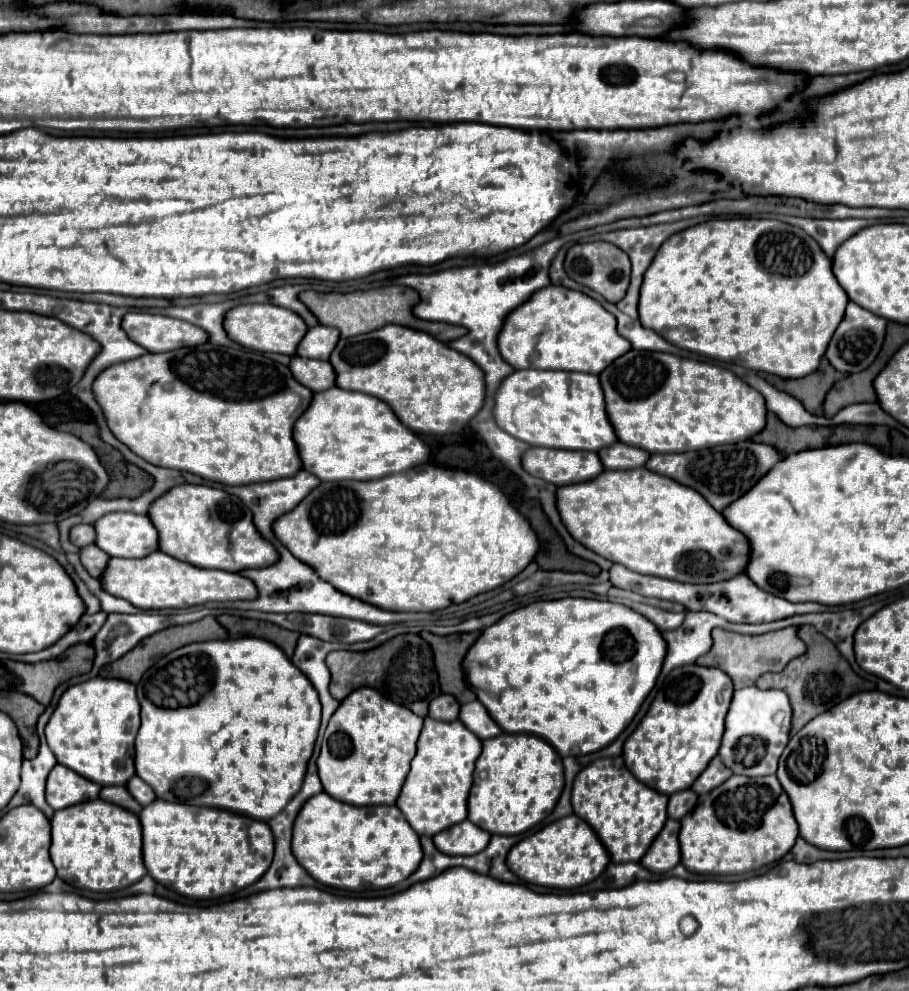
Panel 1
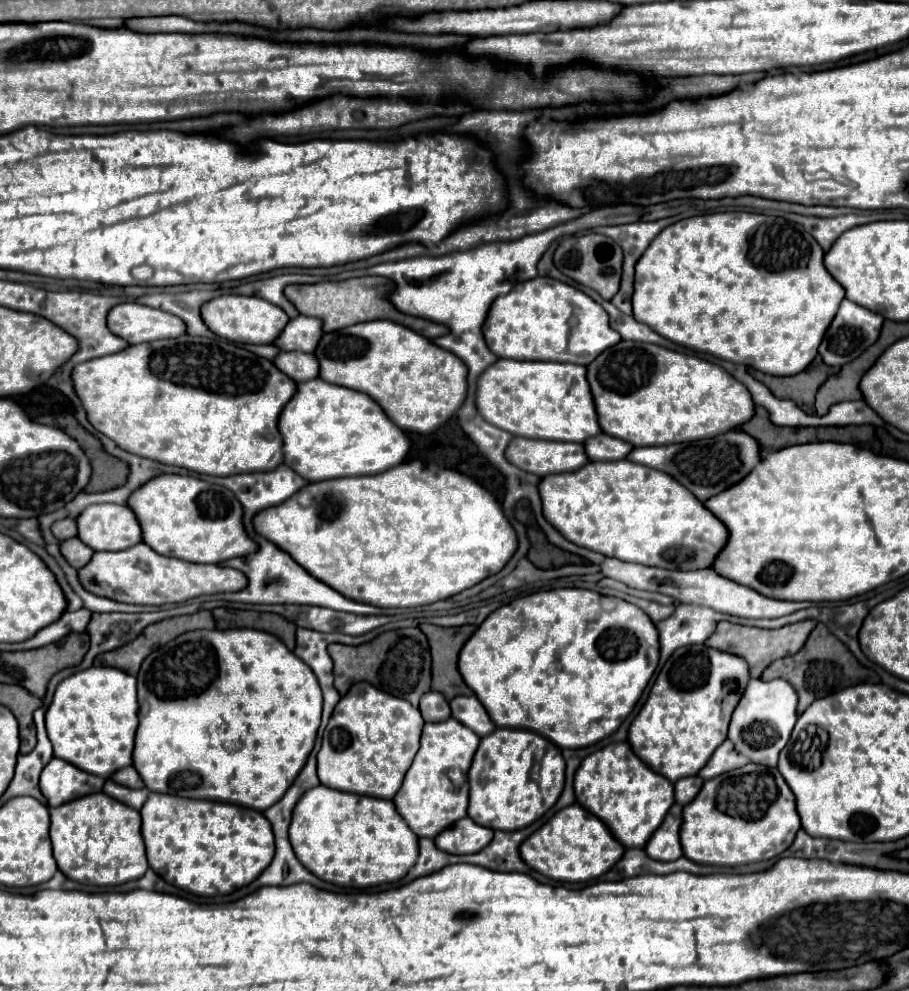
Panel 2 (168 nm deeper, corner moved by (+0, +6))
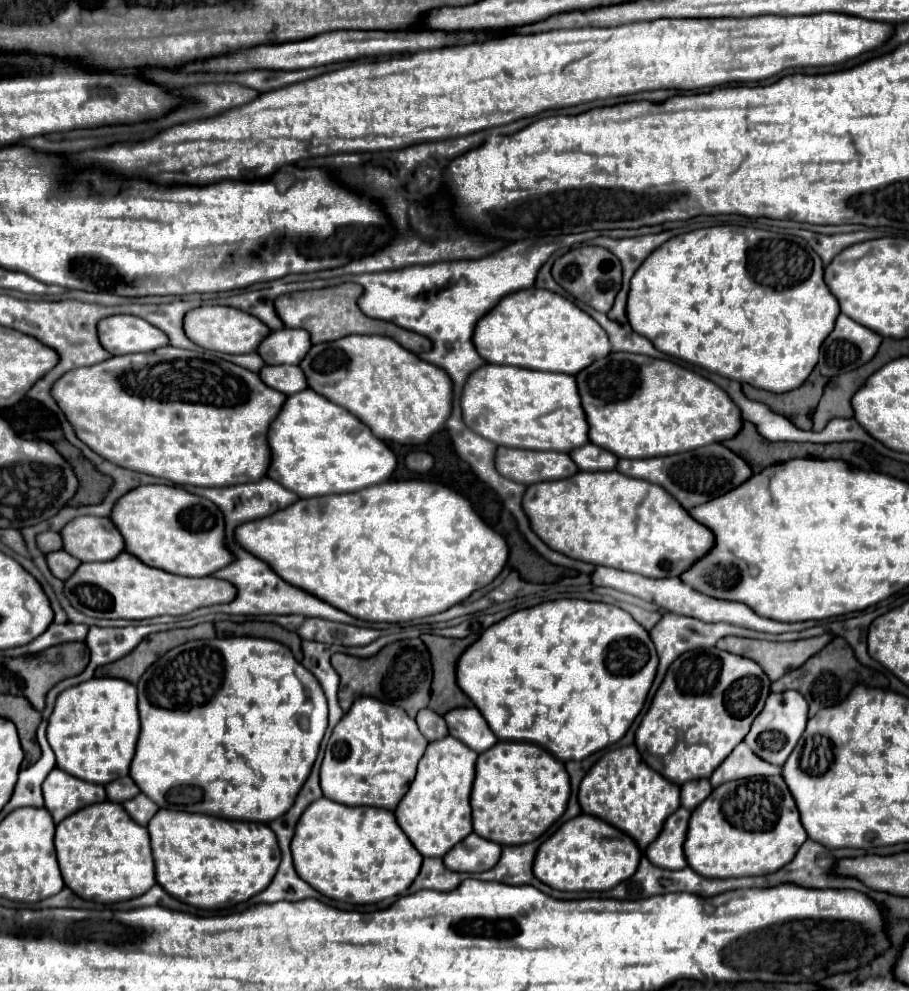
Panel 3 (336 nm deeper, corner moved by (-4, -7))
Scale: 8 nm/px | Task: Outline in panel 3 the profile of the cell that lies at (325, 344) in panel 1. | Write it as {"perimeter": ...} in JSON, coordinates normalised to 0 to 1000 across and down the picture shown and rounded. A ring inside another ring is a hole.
{"perimeter":[[[304,333],[286,349],[284,357],[288,363],[304,363],[295,367],[330,367],[339,357],[343,345],[337,333]]]}

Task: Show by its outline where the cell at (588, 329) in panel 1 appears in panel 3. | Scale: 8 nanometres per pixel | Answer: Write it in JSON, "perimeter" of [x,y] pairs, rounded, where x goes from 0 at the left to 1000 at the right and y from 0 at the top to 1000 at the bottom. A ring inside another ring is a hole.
{"perimeter":[[[581,291],[550,303],[521,333],[521,349],[537,367],[636,377],[651,365],[669,359],[673,349],[664,331],[629,303],[605,293]]]}

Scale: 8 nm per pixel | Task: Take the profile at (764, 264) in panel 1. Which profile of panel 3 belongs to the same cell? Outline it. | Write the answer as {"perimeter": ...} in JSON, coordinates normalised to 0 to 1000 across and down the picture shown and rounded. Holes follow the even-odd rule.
{"perimeter":[[[783,228],[783,230],[772,230],[772,232],[763,232],[757,236],[748,236],[744,240],[737,240],[735,244],[730,244],[730,248],[726,248],[726,252],[719,252],[713,258],[713,264],[708,264],[708,268],[704,268],[704,272],[700,272],[700,276],[695,279],[689,315],[691,315],[693,329],[702,337],[708,337],[726,355],[748,361],[752,365],[759,365],[763,369],[777,371],[779,375],[788,375],[803,383],[823,385],[832,392],[858,398],[858,396],[869,396],[887,385],[887,381],[900,367],[904,345],[917,333],[917,325],[924,317],[924,309],[920,301],[915,299],[915,295],[911,293],[911,289],[906,287],[904,262],[891,248],[871,244],[871,240],[867,242],[847,232],[834,232],[834,230],[823,230],[823,228]]]}

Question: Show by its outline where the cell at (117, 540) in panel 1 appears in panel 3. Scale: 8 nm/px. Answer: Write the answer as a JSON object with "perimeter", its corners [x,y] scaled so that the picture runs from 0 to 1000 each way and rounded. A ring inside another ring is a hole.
{"perimeter":[[[88,521],[66,537],[70,555],[90,567],[125,565],[139,557],[139,549],[121,523]]]}

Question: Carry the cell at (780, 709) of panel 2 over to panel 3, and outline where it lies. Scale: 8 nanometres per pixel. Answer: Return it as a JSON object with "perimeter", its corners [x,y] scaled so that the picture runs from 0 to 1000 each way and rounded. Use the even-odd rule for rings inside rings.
{"perimeter":[[[867,696],[860,700],[845,700],[843,710],[840,710],[838,718],[832,723],[832,727],[827,729],[827,735],[821,741],[818,749],[840,769],[860,773],[865,769],[865,765],[869,763],[871,755],[876,753],[878,745],[882,743],[882,739],[887,735],[887,727],[889,727],[889,710],[880,698]]]}

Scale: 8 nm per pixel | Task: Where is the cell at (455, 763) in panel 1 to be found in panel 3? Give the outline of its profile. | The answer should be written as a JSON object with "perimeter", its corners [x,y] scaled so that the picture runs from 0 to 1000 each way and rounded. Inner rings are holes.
{"perimeter":[[[497,743],[471,751],[460,771],[460,781],[433,819],[438,834],[464,864],[486,866],[502,850],[508,850],[519,840],[517,797],[524,765],[526,761],[519,755]]]}

